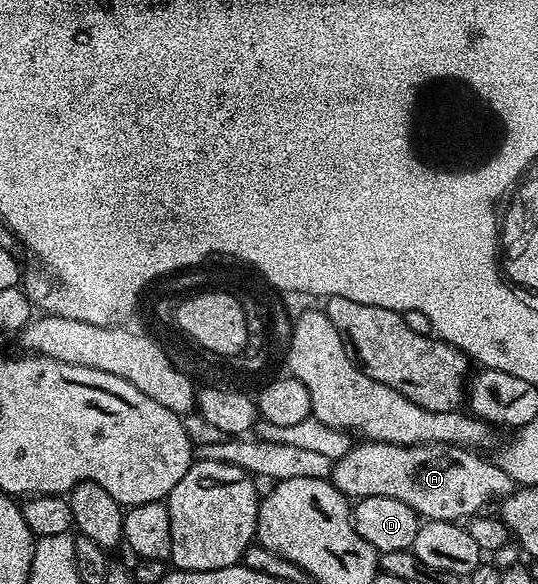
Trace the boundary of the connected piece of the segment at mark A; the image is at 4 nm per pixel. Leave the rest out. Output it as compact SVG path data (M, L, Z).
M359 441L347 454L334 460L329 478L331 484L347 496L348 500L393 497L397 501L405 501L405 505L412 507L424 520L458 523L480 514L486 508L483 507L486 503L494 504L506 499L517 486L509 477L509 473L505 473L505 469L498 467L490 458L482 459L475 454L479 453L454 443L414 443L411 447L402 447L396 443Z

